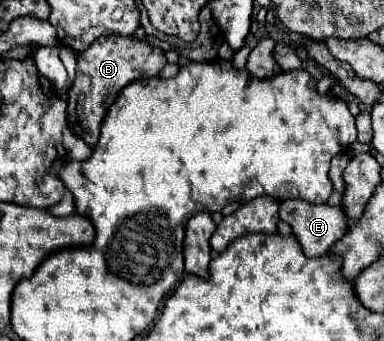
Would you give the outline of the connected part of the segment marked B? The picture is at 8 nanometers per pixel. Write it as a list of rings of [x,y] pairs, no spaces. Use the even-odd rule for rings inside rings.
[[[109,35],[103,39],[95,39],[91,47],[87,47],[77,55],[77,77],[69,87],[69,99],[67,99],[69,103],[67,115],[71,131],[77,137],[81,137],[89,147],[93,147],[99,139],[103,117],[111,107],[111,103],[115,101],[115,97],[119,95],[119,91],[131,81],[159,75],[165,63],[167,59],[159,47],[151,47],[149,43],[139,41],[135,37]]]

